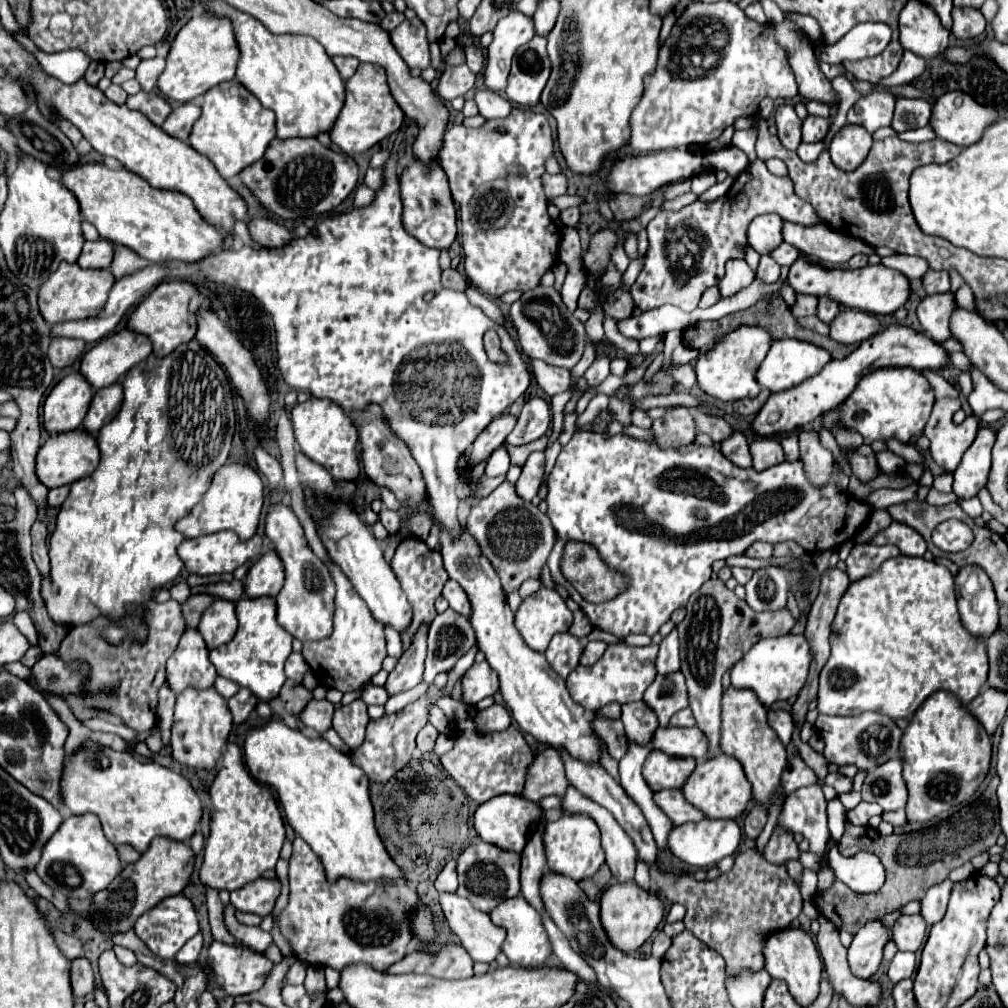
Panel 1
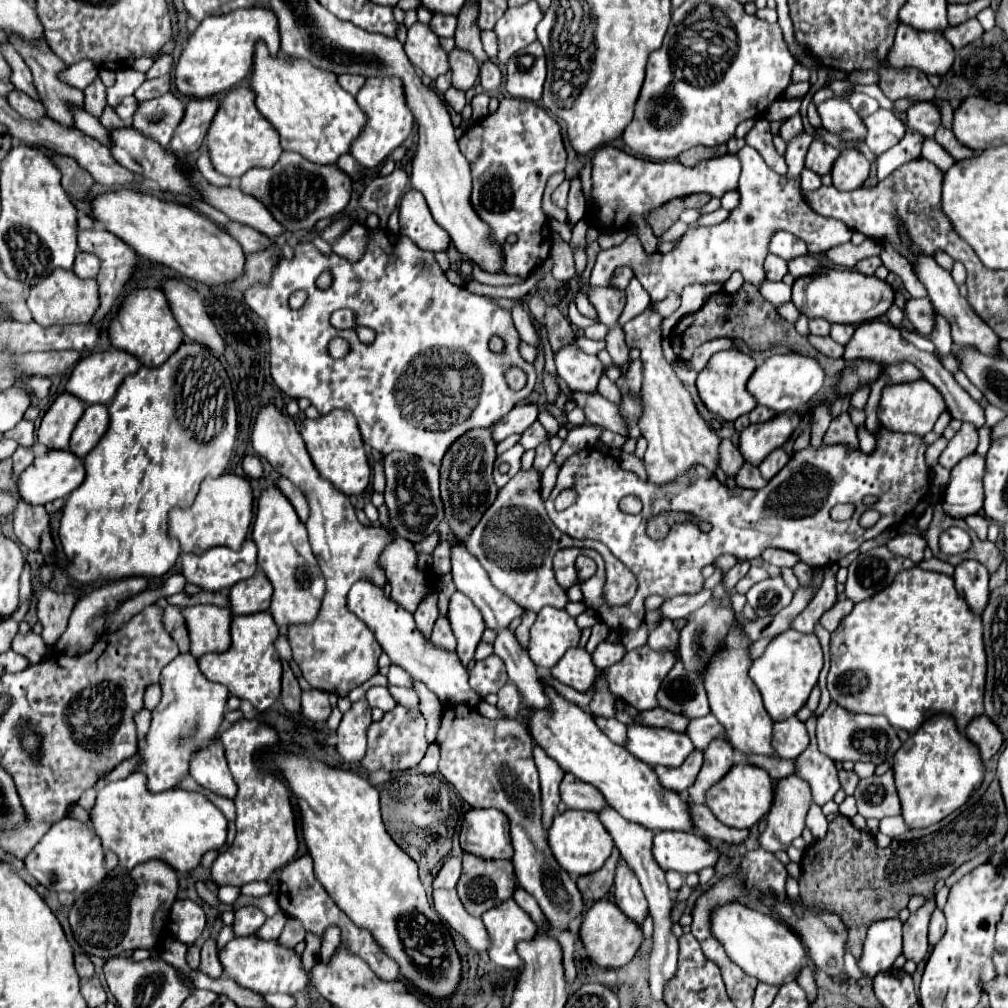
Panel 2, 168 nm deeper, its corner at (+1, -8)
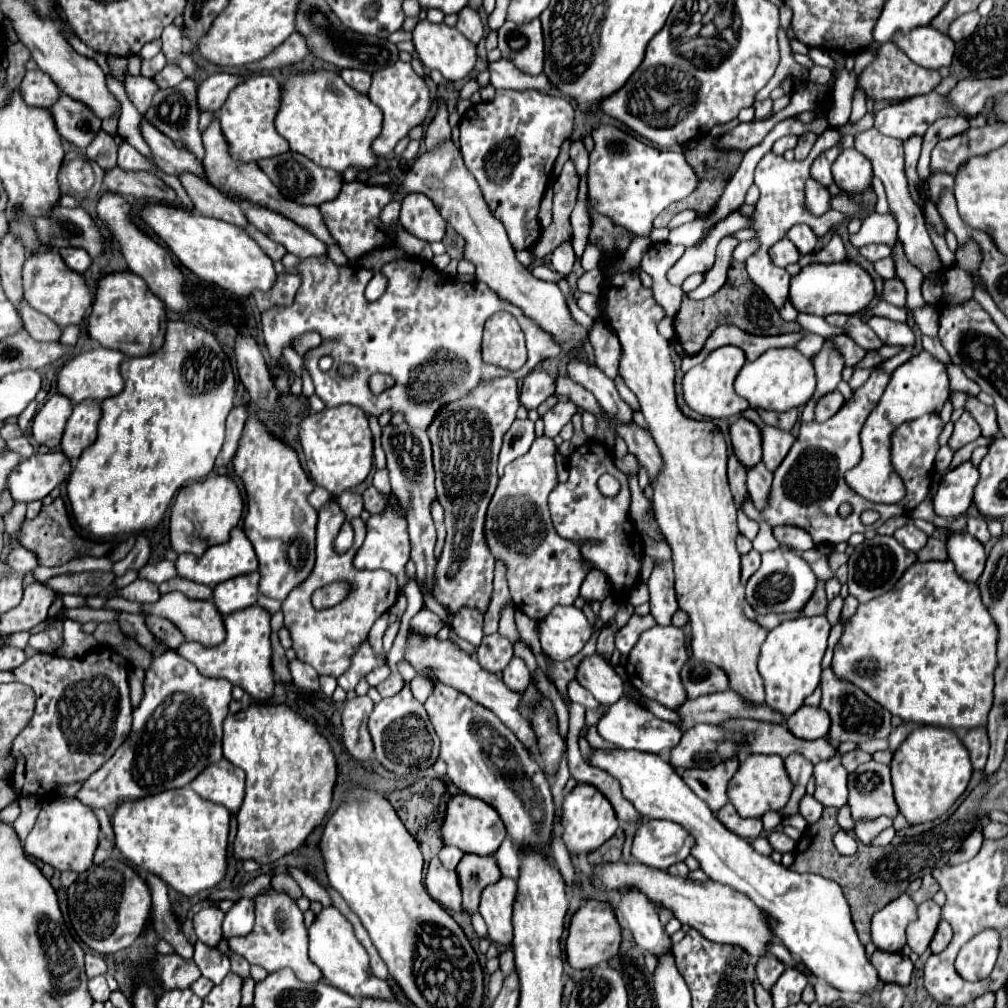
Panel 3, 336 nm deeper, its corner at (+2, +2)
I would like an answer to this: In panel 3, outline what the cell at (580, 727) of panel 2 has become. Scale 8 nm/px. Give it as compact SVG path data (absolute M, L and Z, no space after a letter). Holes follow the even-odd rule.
M595 750L591 766L613 774L621 782L623 796L633 802L643 818L661 818L681 824L695 838L691 856L699 862L701 870L713 882L743 892L757 908L769 912L769 916L777 920L775 936L815 978L833 984L839 992L855 994L867 994L881 984L879 974L867 960L865 946L857 938L849 904L837 882L817 874L787 870L785 866L775 864L769 856L757 854L747 840L727 832L727 828L715 820L715 812L711 812L707 804L703 804L687 784L683 784L683 778L675 768L657 754L637 750Z

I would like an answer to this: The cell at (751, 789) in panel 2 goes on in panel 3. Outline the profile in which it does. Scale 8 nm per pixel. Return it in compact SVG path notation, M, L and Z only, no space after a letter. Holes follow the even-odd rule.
M751 754L741 762L737 774L733 776L733 780L729 784L729 798L741 816L761 818L769 810L785 808L785 804L791 796L791 788L793 788L793 784L791 784L791 778L787 776L787 770L783 768L781 756Z

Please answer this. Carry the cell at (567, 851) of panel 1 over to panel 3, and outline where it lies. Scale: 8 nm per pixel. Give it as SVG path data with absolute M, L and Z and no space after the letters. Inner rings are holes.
M577 784L571 790L571 794L565 798L563 802L563 840L571 854L593 852L603 842L607 842L615 834L617 828L619 828L619 820L615 816L615 810L611 808L611 802L603 796L603 792L597 792L597 788L591 788L591 784Z

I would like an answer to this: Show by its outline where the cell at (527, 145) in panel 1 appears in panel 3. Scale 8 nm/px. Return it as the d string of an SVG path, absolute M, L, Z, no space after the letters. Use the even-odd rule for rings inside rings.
M497 90L491 102L471 106L461 122L461 154L475 176L491 214L505 226L515 250L529 250L541 238L537 220L539 202L559 154L561 142L571 136L573 106L563 96L537 90Z

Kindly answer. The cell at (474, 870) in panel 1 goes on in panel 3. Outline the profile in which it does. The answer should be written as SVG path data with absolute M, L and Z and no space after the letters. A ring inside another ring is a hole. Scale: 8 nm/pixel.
M465 854L463 860L457 864L457 874L463 892L463 910L471 914L475 914L479 908L479 896L483 888L501 878L495 858L483 858L477 854Z

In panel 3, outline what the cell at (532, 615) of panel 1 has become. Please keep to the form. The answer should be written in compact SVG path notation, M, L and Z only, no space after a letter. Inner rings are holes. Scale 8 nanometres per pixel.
M557 606L539 622L541 648L553 660L569 660L583 650L593 634L593 626L575 606Z

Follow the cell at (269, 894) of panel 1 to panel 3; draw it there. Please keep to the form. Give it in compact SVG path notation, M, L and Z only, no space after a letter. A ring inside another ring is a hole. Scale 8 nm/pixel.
M239 898L233 908L225 914L225 922L223 922L223 938L233 938L233 936L245 936L247 932L253 930L253 920L255 920L255 912L253 912L253 900L249 898Z

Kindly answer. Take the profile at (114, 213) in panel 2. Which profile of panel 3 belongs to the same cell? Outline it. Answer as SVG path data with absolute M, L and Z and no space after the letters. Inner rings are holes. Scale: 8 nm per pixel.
M151 204L143 208L141 216L153 228L153 232L171 248L181 264L205 282L213 282L239 298L251 298L255 290L267 292L277 282L277 272L271 258L267 258L259 244L245 232L245 228L207 218L197 212L189 212L181 206L165 204Z

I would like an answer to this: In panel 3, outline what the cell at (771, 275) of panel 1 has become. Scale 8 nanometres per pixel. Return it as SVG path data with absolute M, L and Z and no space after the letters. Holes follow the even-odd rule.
M781 238L777 244L773 244L769 248L769 254L771 254L771 260L781 268L785 268L787 264L797 262L799 256L801 256L799 250L795 248L795 244L791 244L791 240L787 240L787 238Z

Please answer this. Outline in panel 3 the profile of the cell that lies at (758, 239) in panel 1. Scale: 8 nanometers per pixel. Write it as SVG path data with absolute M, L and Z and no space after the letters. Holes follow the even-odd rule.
M795 224L787 232L787 238L797 246L797 250L801 254L813 252L817 248L817 242L819 242L819 236L815 236L815 232L811 230L811 226L807 226L807 224Z

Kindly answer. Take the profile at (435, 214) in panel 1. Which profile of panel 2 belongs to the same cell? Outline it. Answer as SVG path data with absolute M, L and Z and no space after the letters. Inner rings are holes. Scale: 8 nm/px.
M408 190L400 202L400 232L416 246L428 252L444 252L450 246L450 236L432 218L424 196L418 190Z

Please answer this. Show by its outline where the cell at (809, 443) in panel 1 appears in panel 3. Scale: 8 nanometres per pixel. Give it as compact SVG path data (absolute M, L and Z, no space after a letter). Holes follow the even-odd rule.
M825 340L819 354L813 358L813 366L815 366L815 376L817 376L817 392L815 392L813 400L819 400L821 396L825 396L827 392L833 392L837 388L837 384L841 382L841 370L845 364L843 364L843 356L835 348L835 344Z

